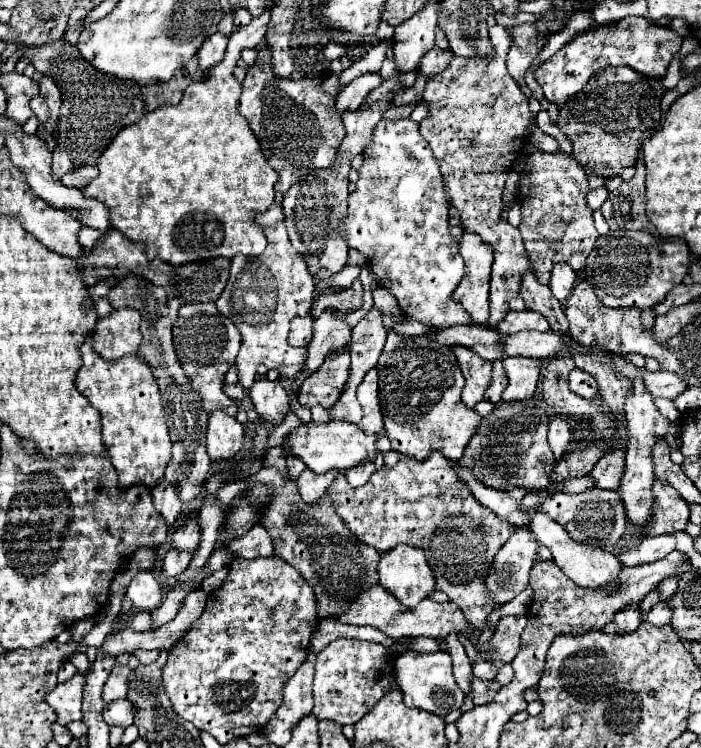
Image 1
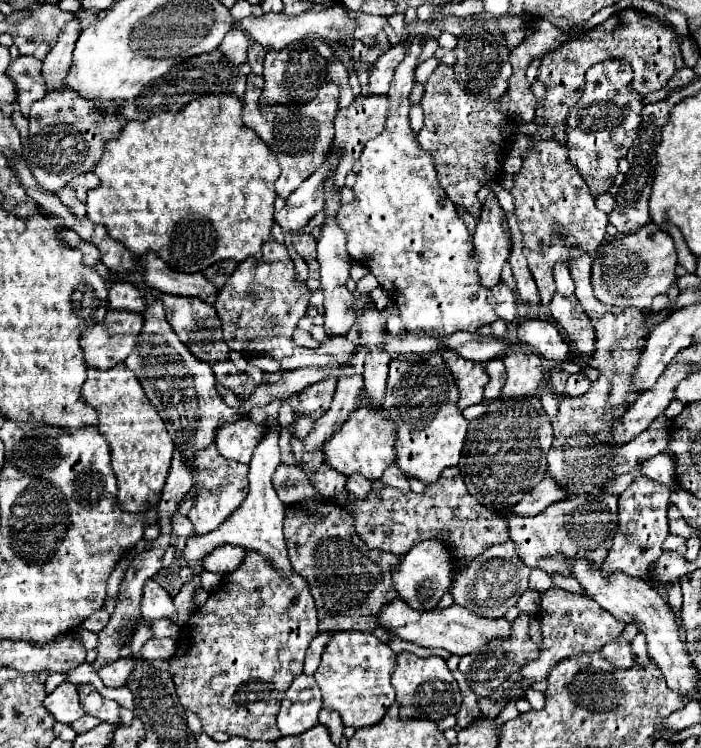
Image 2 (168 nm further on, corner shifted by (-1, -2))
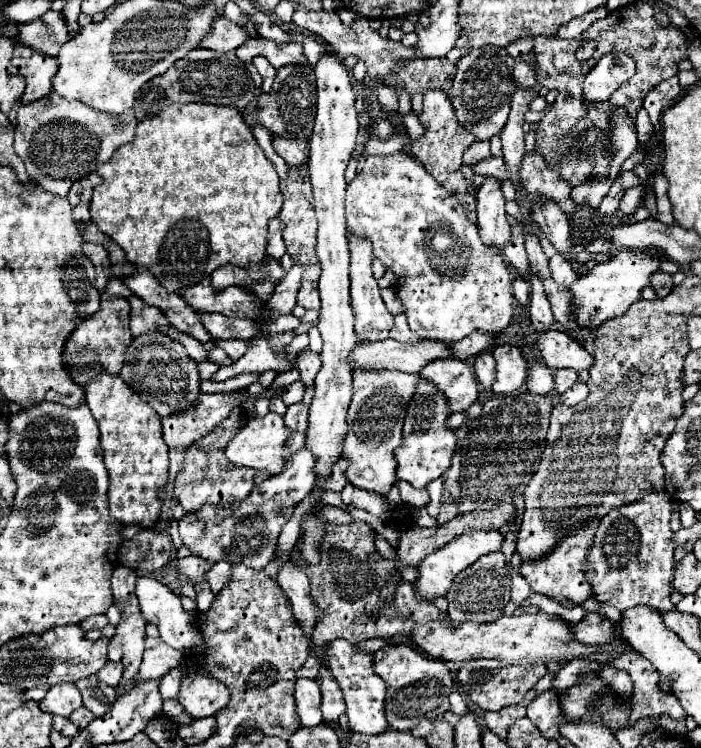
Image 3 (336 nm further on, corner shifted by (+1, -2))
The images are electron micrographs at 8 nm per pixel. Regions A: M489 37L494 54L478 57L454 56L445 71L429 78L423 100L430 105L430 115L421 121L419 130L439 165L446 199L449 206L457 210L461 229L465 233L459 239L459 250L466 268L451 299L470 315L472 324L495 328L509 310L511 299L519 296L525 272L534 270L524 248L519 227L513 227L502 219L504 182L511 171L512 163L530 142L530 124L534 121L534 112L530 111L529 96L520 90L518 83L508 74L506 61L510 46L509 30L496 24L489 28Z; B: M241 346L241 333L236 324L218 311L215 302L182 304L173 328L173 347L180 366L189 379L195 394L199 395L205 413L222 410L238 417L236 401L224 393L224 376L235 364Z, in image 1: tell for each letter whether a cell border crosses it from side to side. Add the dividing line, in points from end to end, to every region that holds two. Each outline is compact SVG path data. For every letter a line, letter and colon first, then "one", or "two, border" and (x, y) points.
A: two, border (465, 234), (474, 233), (492, 251), (493, 259), (488, 281), (488, 325)
B: one

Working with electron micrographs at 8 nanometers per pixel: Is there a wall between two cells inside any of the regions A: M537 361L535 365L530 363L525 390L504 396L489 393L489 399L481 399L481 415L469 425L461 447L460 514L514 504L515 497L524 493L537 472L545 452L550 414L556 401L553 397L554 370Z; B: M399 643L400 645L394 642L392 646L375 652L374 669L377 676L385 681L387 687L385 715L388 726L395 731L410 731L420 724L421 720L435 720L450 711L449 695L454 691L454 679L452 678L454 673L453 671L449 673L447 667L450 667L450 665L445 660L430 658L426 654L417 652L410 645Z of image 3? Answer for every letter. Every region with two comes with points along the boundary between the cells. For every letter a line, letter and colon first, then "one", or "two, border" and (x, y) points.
A: two, border (524, 390), (538, 393), (552, 395)
B: one

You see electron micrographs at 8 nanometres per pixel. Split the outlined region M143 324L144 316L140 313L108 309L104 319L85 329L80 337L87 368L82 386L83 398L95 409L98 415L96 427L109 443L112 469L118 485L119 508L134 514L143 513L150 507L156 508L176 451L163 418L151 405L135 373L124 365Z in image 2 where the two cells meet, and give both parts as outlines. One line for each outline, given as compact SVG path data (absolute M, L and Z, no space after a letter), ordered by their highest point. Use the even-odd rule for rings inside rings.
M108 309L107 314L99 324L85 329L80 337L80 348L83 349L83 359L86 368L99 370L111 369L124 363L137 342L144 324L144 316L129 310Z
M120 363L111 369L99 370L88 368L85 383L82 386L83 398L95 409L98 415L98 427L101 435L107 439L111 450L111 464L118 485L117 502L119 508L127 513L143 513L148 508L156 508L161 492L167 482L171 461L176 446L167 432L163 418L156 413L143 387L136 380L135 373Z

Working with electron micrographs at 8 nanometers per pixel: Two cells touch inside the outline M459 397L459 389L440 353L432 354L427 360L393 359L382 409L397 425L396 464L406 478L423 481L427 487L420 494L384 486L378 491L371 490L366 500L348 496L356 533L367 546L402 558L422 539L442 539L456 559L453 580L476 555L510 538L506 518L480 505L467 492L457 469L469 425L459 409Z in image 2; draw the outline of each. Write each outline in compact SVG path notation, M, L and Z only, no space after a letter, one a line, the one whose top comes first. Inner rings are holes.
M440 353L432 354L427 360L393 359L390 363L382 409L397 425L396 464L406 478L431 484L439 480L443 470L460 463L469 420L459 409L459 397L459 389Z
M457 466L443 470L439 480L426 484L424 493L403 492L394 487L384 486L378 491L371 490L366 500L348 496L348 505L355 519L356 533L371 549L380 549L402 558L422 539L436 538L448 546L456 559L453 580L472 558L488 547L503 543L510 538L506 518L498 512L480 505L467 492L467 487Z

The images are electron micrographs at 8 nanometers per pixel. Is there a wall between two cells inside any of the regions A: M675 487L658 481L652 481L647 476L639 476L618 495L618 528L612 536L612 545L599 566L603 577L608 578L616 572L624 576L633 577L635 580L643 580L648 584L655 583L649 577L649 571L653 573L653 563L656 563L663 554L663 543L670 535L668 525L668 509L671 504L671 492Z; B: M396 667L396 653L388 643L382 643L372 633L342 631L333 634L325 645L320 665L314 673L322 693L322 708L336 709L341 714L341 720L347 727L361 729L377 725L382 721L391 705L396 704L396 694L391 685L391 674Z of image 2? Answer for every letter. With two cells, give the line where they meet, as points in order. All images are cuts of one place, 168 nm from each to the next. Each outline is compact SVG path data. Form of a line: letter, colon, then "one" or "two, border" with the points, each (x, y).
A: one
B: one

